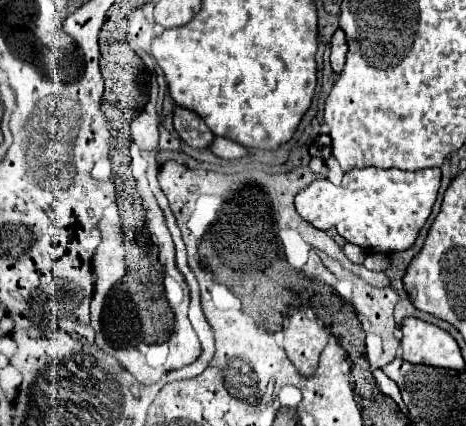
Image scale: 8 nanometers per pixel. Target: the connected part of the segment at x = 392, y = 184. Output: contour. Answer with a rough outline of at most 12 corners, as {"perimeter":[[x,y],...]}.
{"perimeter":[[355,168],[295,196],[299,216],[365,252],[413,246],[441,182]]}

